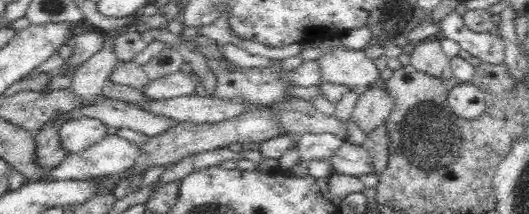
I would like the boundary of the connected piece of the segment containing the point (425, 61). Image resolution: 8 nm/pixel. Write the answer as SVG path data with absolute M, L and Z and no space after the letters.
M421 41L408 49L410 66L434 78L446 79L452 75L450 57L444 54L440 42Z

